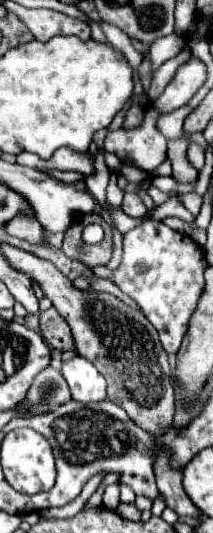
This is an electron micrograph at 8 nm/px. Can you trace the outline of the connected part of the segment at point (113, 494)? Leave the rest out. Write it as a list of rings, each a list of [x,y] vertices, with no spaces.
[[[111,484],[105,488],[105,494],[103,494],[103,504],[109,506],[111,510],[115,510],[119,506],[119,486],[117,484]]]

